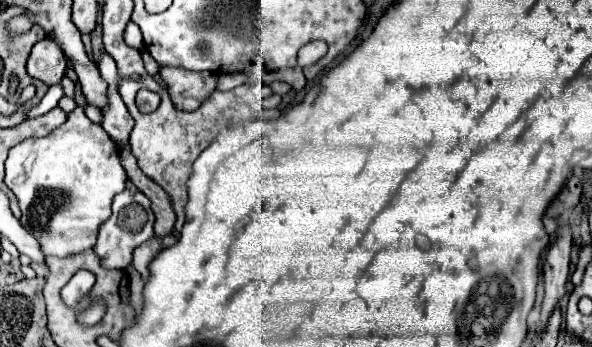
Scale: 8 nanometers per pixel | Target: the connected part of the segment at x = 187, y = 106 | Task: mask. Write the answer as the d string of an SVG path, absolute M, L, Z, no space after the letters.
M162 66L160 76L178 110L196 110L216 90L216 74Z

